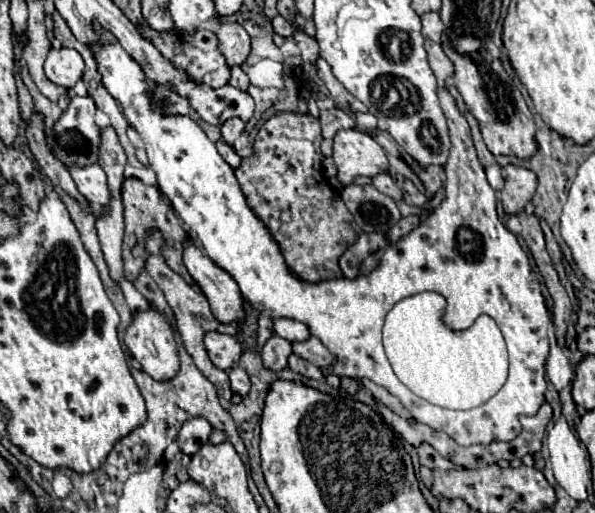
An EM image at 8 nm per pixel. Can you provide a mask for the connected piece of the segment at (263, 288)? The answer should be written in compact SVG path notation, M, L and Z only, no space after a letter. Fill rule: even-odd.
M96 27L96 31L100 43L90 49L98 61L102 83L120 103L128 123L140 131L150 167L158 175L160 191L172 203L182 223L190 227L206 255L238 283L242 297L254 309L260 313L270 311L272 319L306 323L310 335L322 339L336 357L332 373L354 379L368 377L398 397L418 423L444 431L458 445L512 441L522 431L520 415L536 415L538 407L544 403L546 357L550 349L548 327L552 323L550 311L528 253L518 243L518 237L498 219L496 191L488 185L484 167L478 161L468 121L458 111L456 101L446 87L438 89L438 97L448 119L452 151L444 167L446 197L440 207L426 215L406 237L388 245L380 265L370 275L306 283L286 267L278 241L246 203L246 195L242 195L234 169L222 159L216 145L194 119L156 113L140 65L108 31L102 31L100 27ZM422 291L434 291L446 299L442 321L452 331L464 331L478 315L490 315L498 323L508 345L510 375L504 387L484 405L470 411L442 409L414 395L394 375L382 347L384 317L400 299Z

